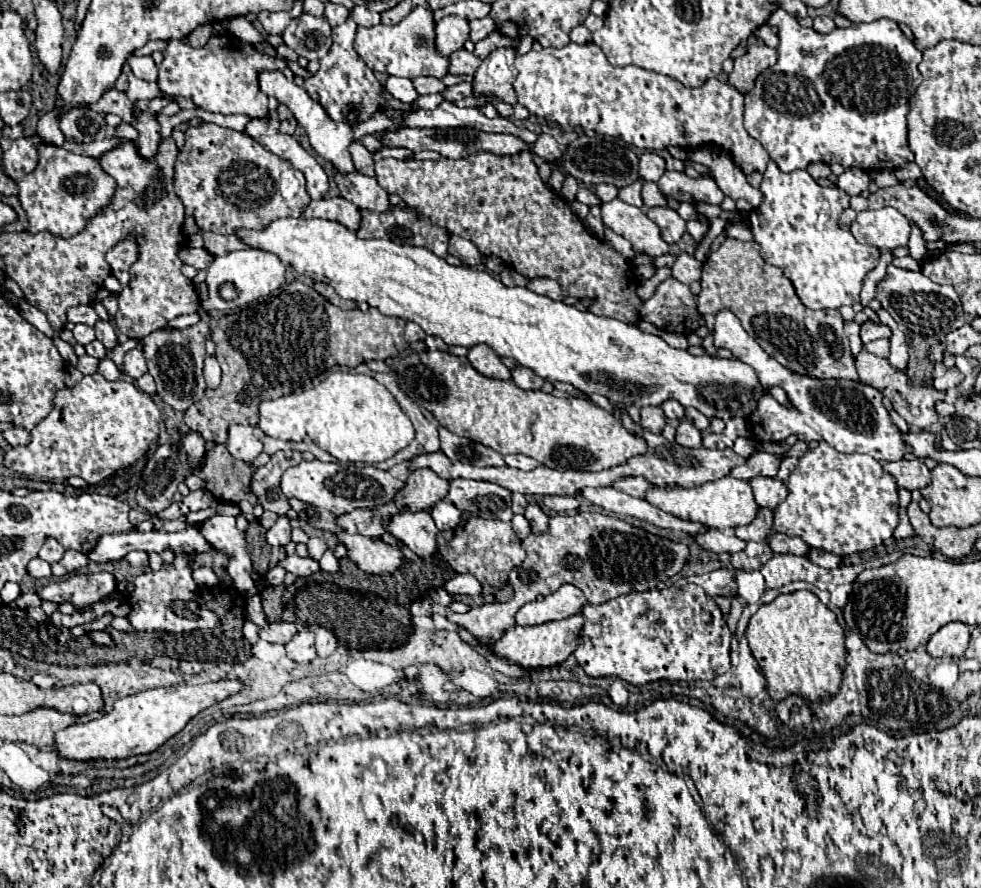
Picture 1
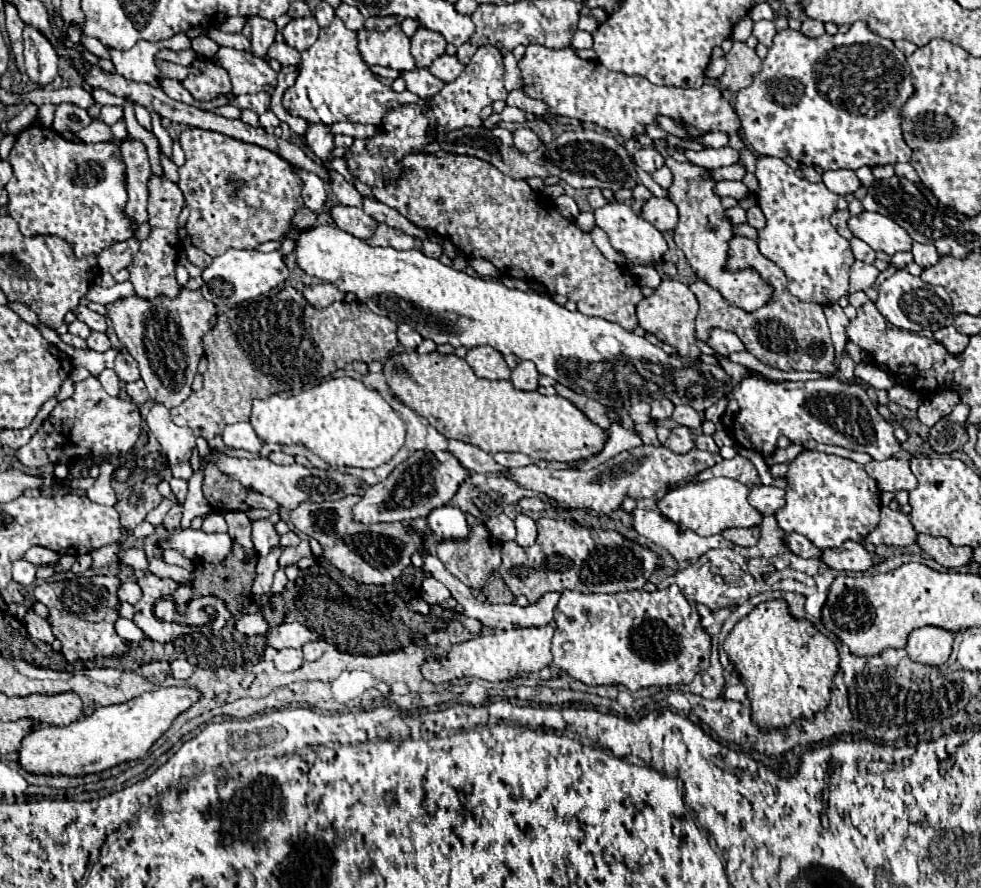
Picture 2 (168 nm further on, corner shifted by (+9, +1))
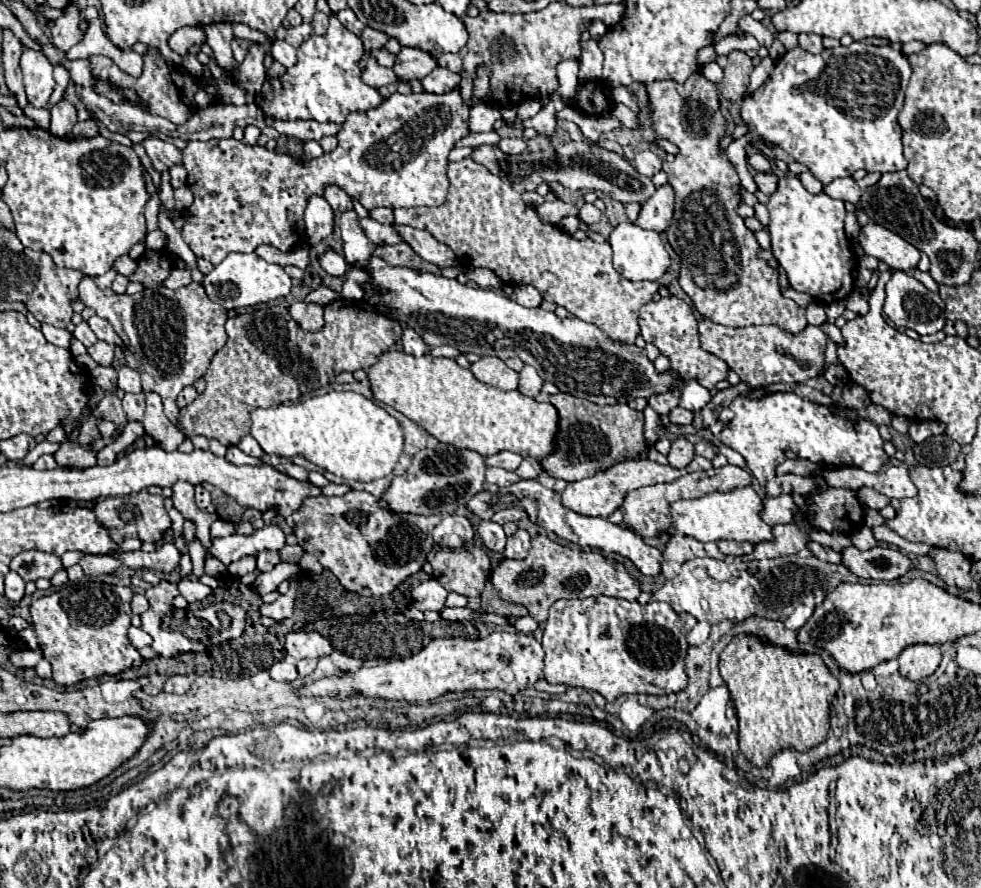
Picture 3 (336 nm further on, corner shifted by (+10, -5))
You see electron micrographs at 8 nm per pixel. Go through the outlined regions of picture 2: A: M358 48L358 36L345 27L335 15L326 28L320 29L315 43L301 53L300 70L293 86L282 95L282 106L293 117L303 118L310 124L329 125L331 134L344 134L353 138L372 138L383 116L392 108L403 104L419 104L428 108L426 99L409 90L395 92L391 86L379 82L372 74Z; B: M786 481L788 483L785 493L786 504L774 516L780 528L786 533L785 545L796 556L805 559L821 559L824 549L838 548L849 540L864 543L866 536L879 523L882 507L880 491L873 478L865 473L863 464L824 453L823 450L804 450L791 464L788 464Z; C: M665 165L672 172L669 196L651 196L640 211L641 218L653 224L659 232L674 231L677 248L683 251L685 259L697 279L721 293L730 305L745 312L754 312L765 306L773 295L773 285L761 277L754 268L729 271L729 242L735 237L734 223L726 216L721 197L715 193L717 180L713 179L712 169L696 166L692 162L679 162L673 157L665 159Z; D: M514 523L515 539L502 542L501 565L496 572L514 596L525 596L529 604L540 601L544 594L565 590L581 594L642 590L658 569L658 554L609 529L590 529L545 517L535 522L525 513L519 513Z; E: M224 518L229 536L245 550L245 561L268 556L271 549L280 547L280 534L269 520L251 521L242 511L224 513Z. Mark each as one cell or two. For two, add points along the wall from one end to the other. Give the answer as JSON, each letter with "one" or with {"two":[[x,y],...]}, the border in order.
{"A":{"two":[[329,125],[335,121],[347,120],[358,123],[371,123],[375,127]]},"B":{"two":[[786,533],[800,533],[823,549]]},"C":{"two":[[669,196],[677,209],[677,220],[674,230]]},"D":{"two":[[536,522],[537,534],[530,545],[522,547],[513,541]]},"E":{"two":[[252,521],[249,533],[253,544],[252,548],[257,556]]}}

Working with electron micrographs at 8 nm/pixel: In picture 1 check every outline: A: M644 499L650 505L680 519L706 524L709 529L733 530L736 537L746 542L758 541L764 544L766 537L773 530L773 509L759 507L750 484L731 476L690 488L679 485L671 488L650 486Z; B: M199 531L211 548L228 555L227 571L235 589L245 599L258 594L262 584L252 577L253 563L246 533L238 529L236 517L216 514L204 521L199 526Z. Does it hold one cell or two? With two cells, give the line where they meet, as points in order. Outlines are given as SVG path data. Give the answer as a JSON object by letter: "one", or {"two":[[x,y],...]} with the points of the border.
{"A":{"two":[[759,507],[752,520],[732,529]]},"B":"one"}

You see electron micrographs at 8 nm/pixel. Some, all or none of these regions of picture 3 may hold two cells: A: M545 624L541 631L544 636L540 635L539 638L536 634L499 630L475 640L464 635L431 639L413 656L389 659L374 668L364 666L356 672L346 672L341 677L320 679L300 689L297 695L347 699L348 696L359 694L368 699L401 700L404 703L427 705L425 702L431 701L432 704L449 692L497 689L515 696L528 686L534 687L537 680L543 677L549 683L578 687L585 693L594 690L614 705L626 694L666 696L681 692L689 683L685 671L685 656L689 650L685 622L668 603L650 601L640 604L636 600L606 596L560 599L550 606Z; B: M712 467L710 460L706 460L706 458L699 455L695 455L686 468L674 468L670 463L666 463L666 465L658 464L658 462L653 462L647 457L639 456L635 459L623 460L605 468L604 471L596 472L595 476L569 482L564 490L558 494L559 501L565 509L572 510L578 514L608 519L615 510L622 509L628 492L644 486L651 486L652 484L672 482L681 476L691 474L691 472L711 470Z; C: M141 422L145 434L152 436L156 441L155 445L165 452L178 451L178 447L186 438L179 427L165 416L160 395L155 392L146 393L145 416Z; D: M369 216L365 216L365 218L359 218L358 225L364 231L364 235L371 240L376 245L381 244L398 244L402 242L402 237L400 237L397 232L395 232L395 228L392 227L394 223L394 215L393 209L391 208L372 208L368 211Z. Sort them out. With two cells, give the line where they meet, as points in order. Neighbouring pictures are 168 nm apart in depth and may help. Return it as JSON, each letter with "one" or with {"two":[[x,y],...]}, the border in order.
{"A":{"two":[[539,637],[544,653],[543,676]]},"B":"one","C":"one","D":{"two":[[368,216],[381,223],[391,225]]}}

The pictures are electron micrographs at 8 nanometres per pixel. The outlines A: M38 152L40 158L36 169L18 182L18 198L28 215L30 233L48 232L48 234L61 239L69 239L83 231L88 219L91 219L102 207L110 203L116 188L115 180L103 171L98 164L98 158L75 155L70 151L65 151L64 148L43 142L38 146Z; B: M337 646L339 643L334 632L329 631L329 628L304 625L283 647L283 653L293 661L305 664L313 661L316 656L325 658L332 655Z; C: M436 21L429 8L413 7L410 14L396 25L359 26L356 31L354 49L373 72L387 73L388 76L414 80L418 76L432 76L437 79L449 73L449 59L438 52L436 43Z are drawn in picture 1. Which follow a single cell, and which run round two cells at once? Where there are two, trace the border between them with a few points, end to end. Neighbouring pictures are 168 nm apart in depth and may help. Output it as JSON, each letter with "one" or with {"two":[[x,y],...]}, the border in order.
{"A":"one","B":{"two":[[312,627],[315,653],[317,655]]},"C":"one"}

